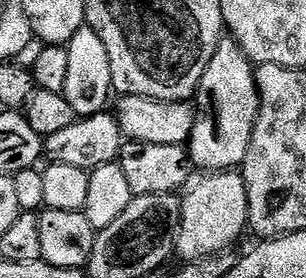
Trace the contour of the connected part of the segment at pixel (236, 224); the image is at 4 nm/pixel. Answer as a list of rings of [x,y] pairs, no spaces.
[[[190,171],[187,182],[181,188],[181,225],[177,228],[176,255],[182,261],[202,260],[208,256],[220,256],[228,253],[229,248],[249,228],[249,207],[247,206],[247,182],[240,171],[207,172]]]

